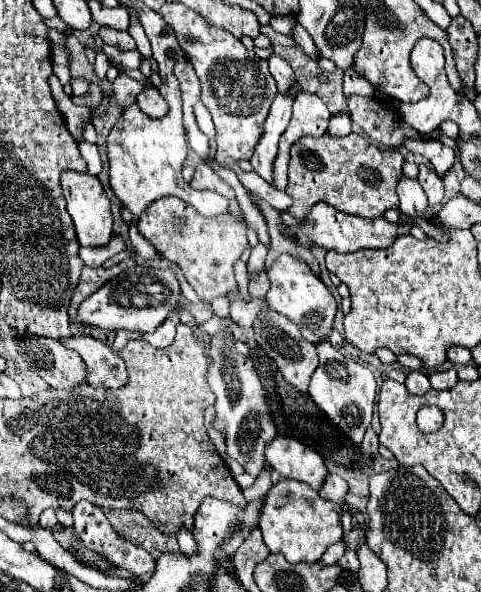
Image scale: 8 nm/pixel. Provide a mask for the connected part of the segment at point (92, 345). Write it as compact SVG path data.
M119 330L111 348L107 348L101 340L95 340L93 336L87 336L87 334L71 336L65 342L65 346L75 350L83 358L87 366L87 378L95 388L117 390L117 386L127 384L127 368L119 356L129 338L139 338L139 332Z

